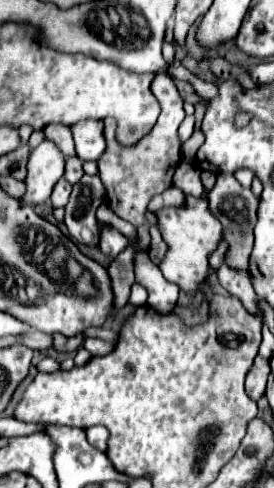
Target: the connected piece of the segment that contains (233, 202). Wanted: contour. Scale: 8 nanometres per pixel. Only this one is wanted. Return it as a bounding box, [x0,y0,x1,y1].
[208,173,258,271]

